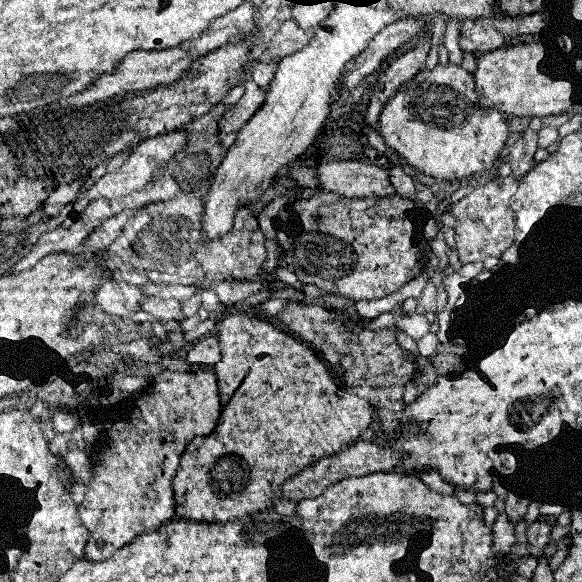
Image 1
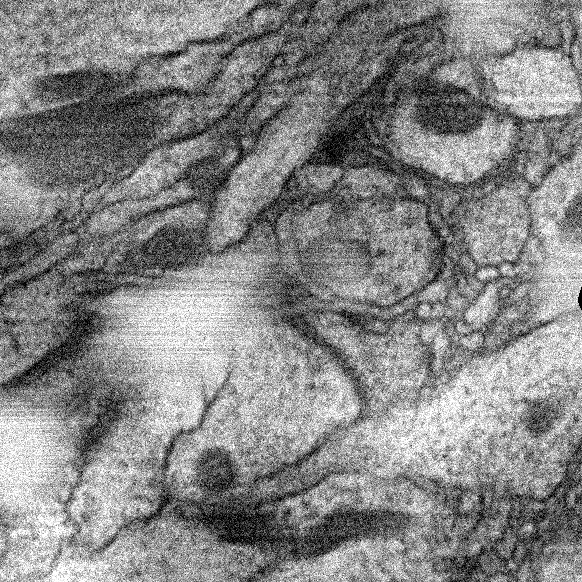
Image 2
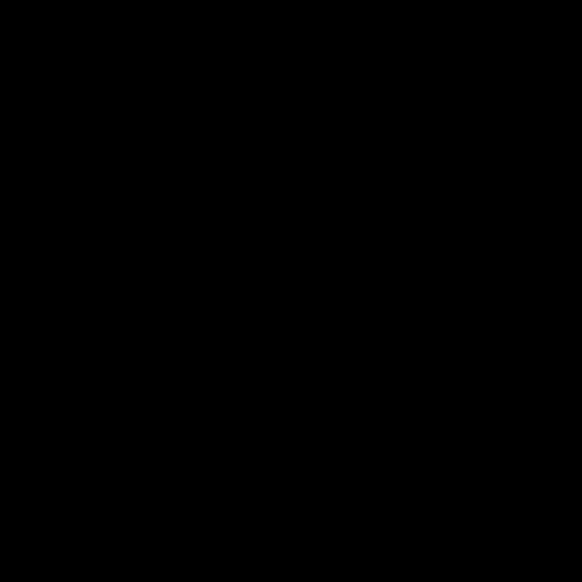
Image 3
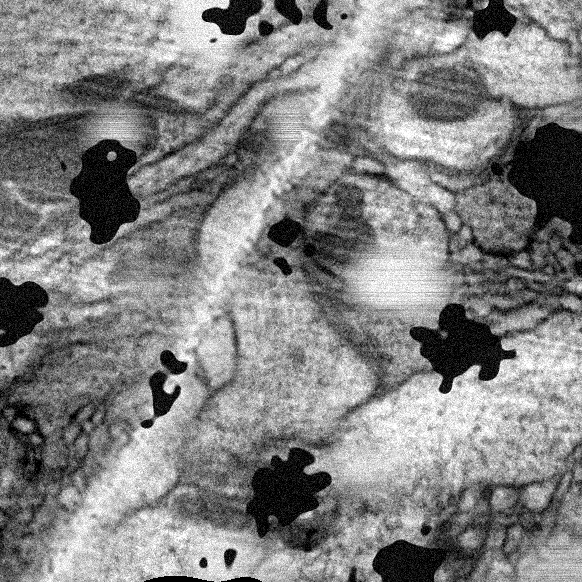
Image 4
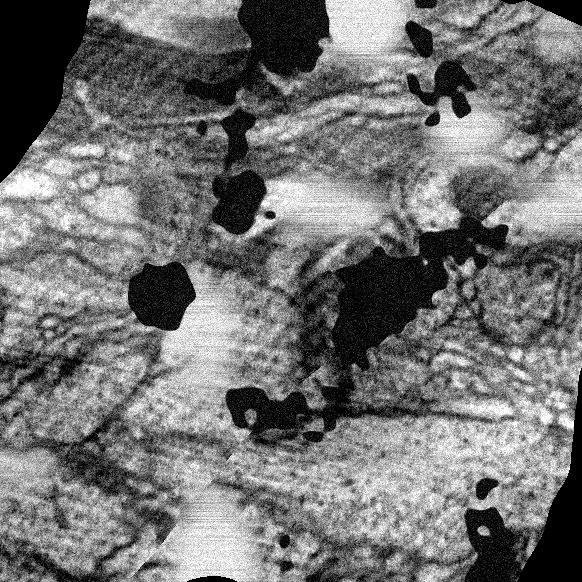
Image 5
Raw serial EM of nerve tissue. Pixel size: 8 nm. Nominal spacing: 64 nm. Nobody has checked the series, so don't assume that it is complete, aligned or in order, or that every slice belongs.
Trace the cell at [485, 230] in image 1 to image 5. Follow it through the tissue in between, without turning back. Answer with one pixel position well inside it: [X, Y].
[518, 302]

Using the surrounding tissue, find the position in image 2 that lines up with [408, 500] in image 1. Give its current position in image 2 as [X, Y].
[394, 496]

